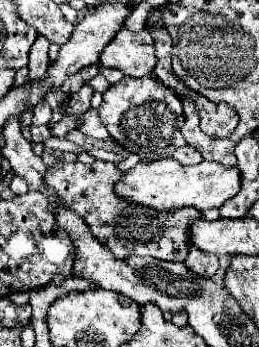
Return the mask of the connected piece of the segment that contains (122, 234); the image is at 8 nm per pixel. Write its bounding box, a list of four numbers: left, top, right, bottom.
[47,160,201,262]

